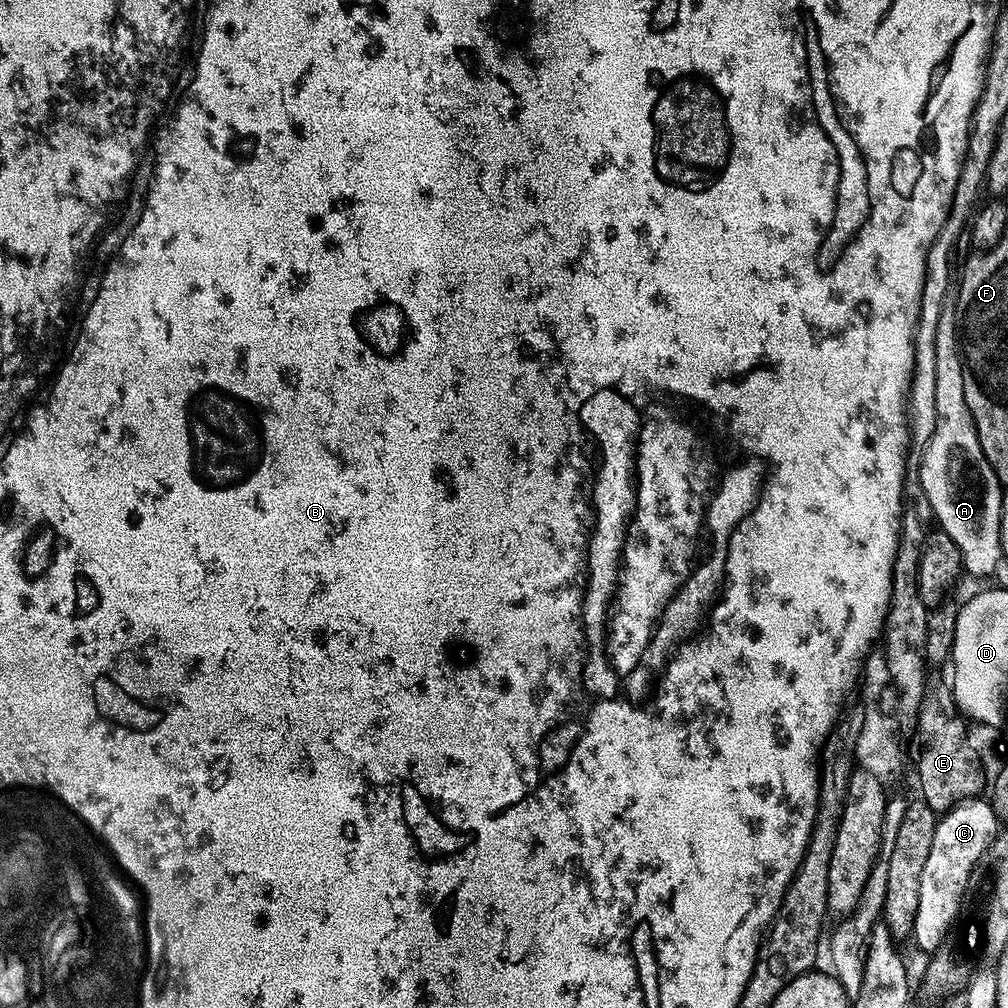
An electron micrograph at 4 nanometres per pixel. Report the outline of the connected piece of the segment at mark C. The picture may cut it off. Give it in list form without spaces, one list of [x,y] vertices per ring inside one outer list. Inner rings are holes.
[[[984,798],[965,800],[937,819],[930,854],[922,869],[918,912],[912,930],[914,941],[924,954],[931,954],[945,947],[947,940],[944,939],[960,912],[960,903],[972,880],[972,871],[975,870],[980,855],[983,857],[989,851],[992,841],[998,836],[996,826],[997,816],[991,803]]]

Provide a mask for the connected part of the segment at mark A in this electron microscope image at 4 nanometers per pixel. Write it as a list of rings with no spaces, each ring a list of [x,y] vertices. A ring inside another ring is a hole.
[[[945,306],[941,310],[938,318],[938,334],[934,338],[934,379],[935,379],[935,399],[936,408],[938,410],[938,422],[934,426],[934,434],[930,438],[930,442],[925,446],[920,458],[920,481],[922,482],[922,490],[928,499],[928,507],[934,520],[937,520],[939,531],[949,535],[954,540],[958,550],[961,551],[961,562],[963,571],[972,576],[988,576],[1000,564],[1002,553],[1000,551],[1000,543],[998,542],[998,518],[1002,510],[1002,485],[998,477],[994,474],[994,470],[990,466],[990,462],[986,458],[986,454],[982,450],[982,446],[978,442],[978,434],[974,426],[974,418],[970,414],[970,410],[966,406],[966,385],[962,382],[962,358],[960,357],[960,338],[956,330],[956,310],[955,307]]]

